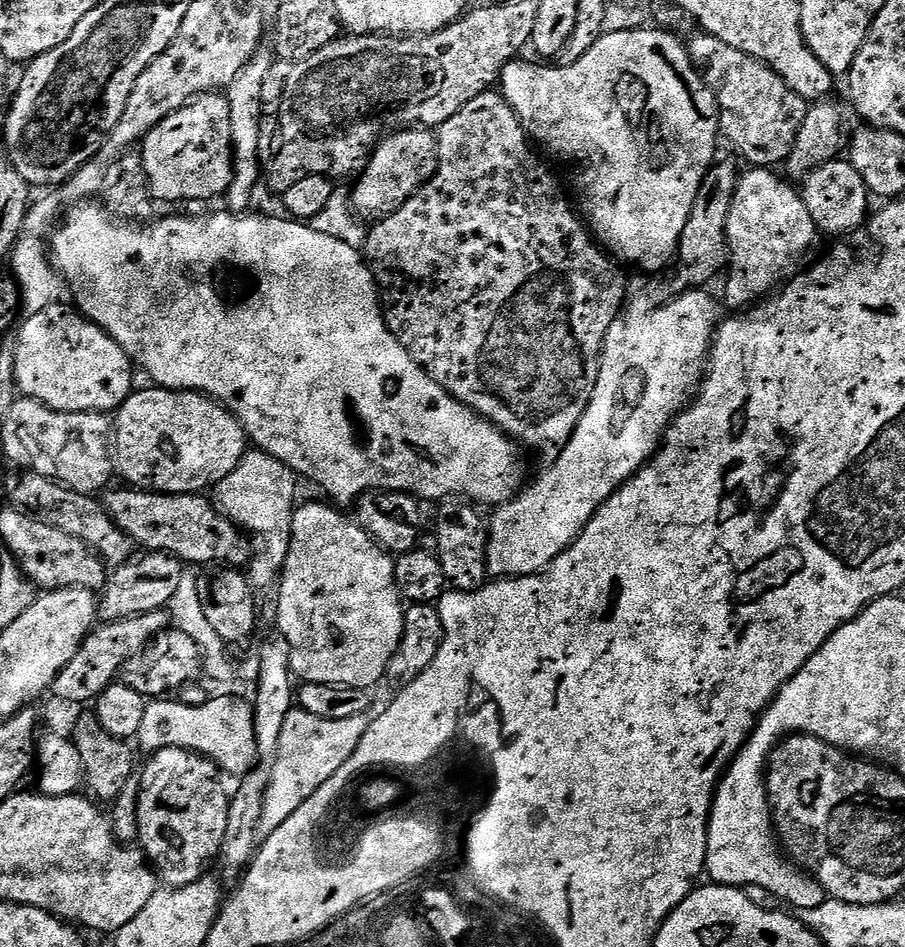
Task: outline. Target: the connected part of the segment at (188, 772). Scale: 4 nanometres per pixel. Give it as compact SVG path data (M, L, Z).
M167 748L149 760L142 768L144 777L137 802L138 847L169 889L190 886L209 871L208 863L219 857L226 835L230 793L220 781L220 769L197 752Z

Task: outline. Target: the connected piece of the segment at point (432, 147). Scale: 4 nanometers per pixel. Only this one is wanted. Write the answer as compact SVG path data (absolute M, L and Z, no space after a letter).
M412 126L388 135L373 148L372 157L355 181L356 188L351 189L352 207L364 222L375 222L394 214L394 210L401 208L436 173L438 166L436 136L431 131Z

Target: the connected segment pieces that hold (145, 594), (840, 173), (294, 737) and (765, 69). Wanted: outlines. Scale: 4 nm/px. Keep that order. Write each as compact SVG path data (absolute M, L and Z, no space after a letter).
M149 551L140 555L129 560L121 568L115 569L107 577L106 587L98 604L98 616L103 623L110 624L116 620L126 620L132 616L167 609L178 590L178 582L186 579L185 565L177 556L171 556L168 552Z
M837 158L818 166L809 176L803 177L802 195L806 202L806 210L810 210L810 218L814 218L817 229L828 236L848 238L851 232L865 227L870 219L868 200L870 193L866 182L862 182L862 174L854 170L854 166L846 158Z
M293 706L282 725L279 748L274 757L276 765L268 780L268 790L263 791L264 809L262 810L259 835L267 838L278 830L284 822L303 803L306 803L336 772L346 766L346 762L358 750L367 734L370 723L367 715L354 718L317 718L306 714L299 706Z
M696 34L692 41L687 41L686 47L692 65L700 71L720 107L720 130L723 139L736 147L735 155L758 168L783 165L794 150L794 138L802 130L809 101L794 94L770 66L758 62L758 58L750 58L750 54L742 54L742 50L734 50L734 46L726 46L718 38Z

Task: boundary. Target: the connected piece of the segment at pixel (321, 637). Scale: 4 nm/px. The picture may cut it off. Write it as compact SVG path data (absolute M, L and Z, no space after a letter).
M301 503L292 514L292 541L288 557L284 563L283 573L278 581L280 597L276 600L276 624L280 627L279 635L284 637L289 643L291 656L291 671L304 682L322 682L323 684L341 684L347 688L371 689L371 684L376 684L379 680L385 679L388 663L400 645L402 630L404 629L404 609L402 597L396 589L396 579L394 578L395 559L385 552L379 544L373 540L372 535L363 528L347 511L333 506L331 503L324 504L304 504Z

